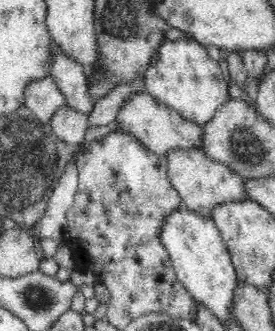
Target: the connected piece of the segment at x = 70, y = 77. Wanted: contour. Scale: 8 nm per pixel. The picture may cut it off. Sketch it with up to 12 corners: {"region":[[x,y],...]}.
{"region":[[50,47],[49,78],[68,107],[88,114],[86,67]]}

